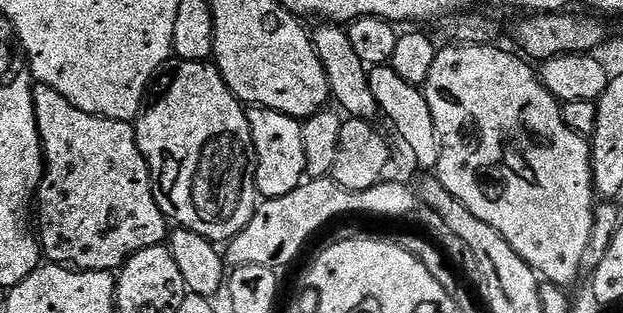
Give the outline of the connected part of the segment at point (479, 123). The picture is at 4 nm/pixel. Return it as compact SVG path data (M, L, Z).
M454 45L436 50L433 69L429 69L429 77L422 85L422 93L428 101L429 110L433 117L433 125L436 127L436 137L439 140L440 159L437 168L437 178L439 183L477 221L485 221L485 225L493 225L509 245L518 255L535 270L536 275L542 277L548 283L556 283L558 287L566 288L567 283L571 283L578 277L579 271L584 270L583 258L585 249L589 245L589 237L593 231L593 217L595 216L595 204L597 196L595 194L595 184L591 182L591 151L590 144L584 136L573 133L569 125L565 125L565 119L561 117L561 104L554 99L545 89L545 85L539 80L536 68L530 62L524 61L518 54L510 55L507 51L502 51L499 47L492 45Z

